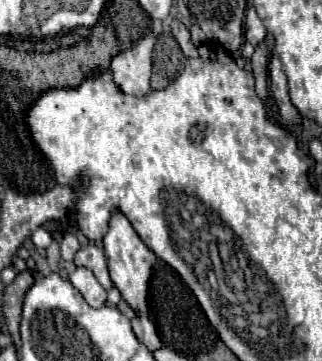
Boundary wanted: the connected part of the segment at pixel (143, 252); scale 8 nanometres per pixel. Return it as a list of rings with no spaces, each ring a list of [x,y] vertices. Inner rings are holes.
[[[116,212],[110,220],[110,228],[104,236],[104,252],[108,258],[110,278],[112,278],[114,286],[120,290],[122,298],[128,302],[128,306],[132,310],[136,310],[138,314],[144,314],[148,310],[148,284],[150,284],[156,256],[148,246],[144,246],[144,242],[140,240],[136,230],[128,222],[128,218],[120,212]]]

